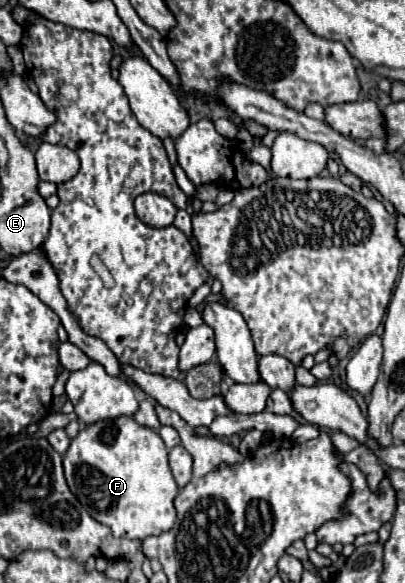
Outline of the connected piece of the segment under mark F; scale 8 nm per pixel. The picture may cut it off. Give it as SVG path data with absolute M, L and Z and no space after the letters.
M119 417L87 425L63 457L71 493L87 513L107 525L115 537L147 539L169 531L175 523L173 501L179 487L167 463L167 449L157 431L141 427L133 417Z

